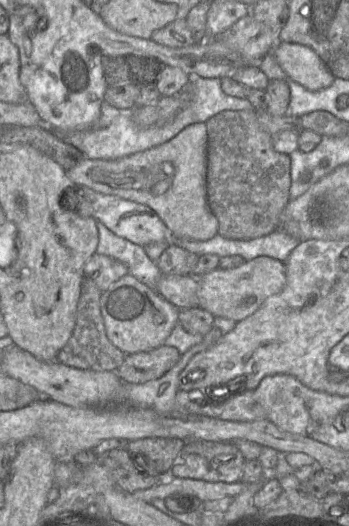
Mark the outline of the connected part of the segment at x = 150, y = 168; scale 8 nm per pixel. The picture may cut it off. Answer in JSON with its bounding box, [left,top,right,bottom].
[66,123,219,241]

